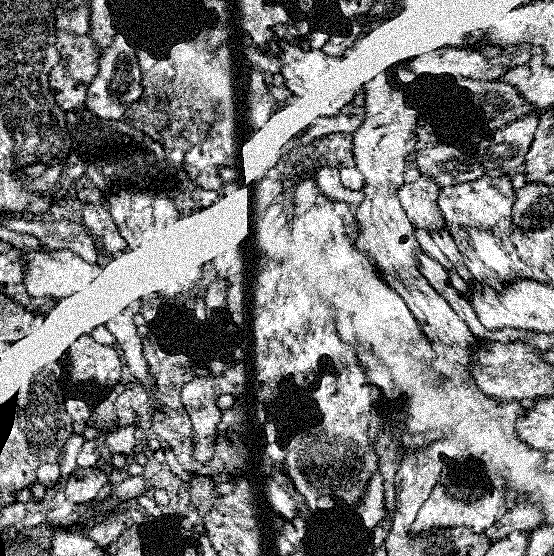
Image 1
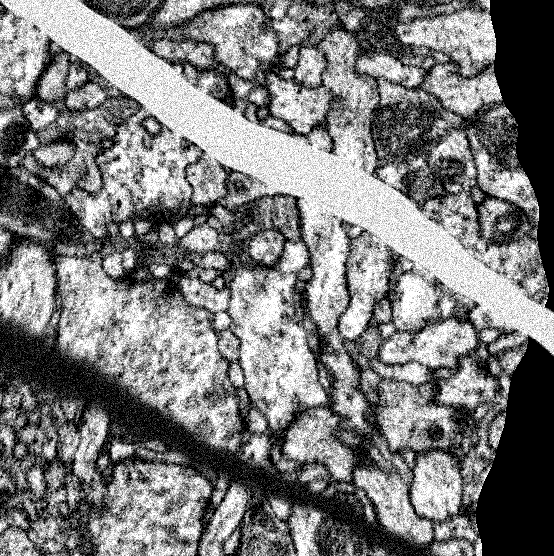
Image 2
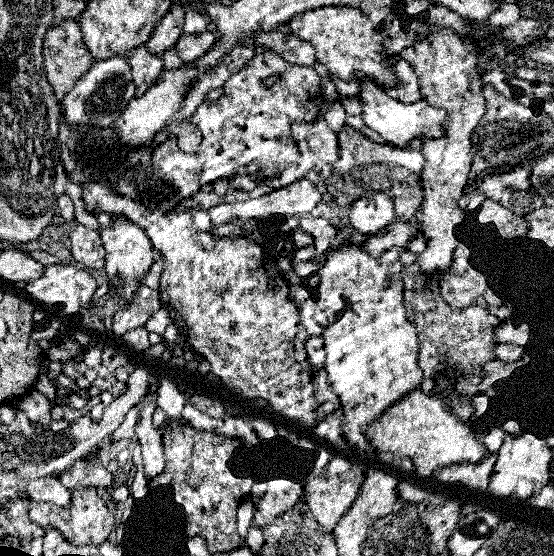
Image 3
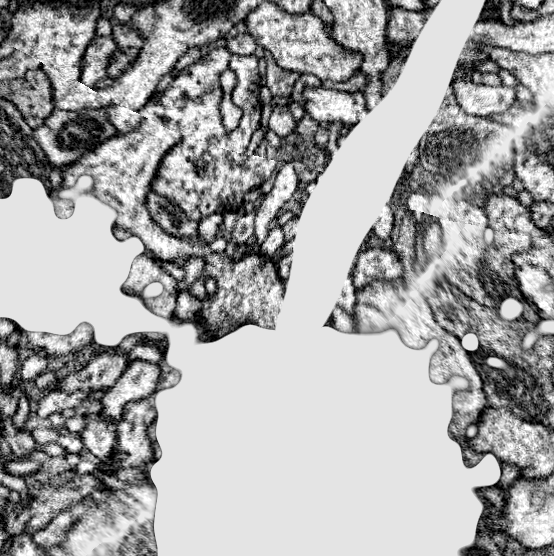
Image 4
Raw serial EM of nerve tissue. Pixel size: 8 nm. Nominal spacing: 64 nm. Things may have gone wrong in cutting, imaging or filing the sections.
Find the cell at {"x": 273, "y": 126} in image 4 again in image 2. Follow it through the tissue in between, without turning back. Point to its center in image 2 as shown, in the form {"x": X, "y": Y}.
{"x": 243, "y": 187}

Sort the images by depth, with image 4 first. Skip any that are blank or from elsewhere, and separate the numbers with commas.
4, 3, 2, 1

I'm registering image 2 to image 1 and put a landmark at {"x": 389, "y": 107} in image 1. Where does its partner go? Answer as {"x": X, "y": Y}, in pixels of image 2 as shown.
{"x": 344, "y": 119}

